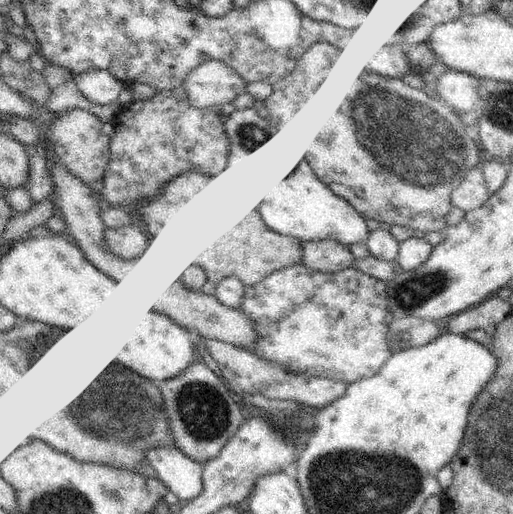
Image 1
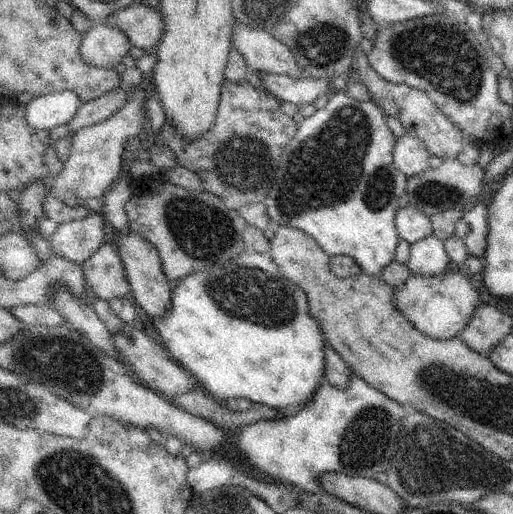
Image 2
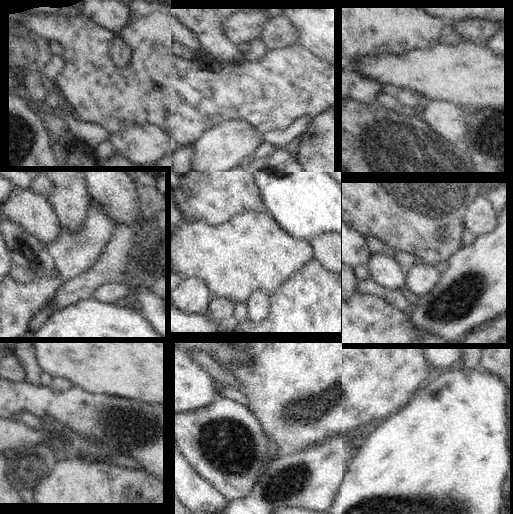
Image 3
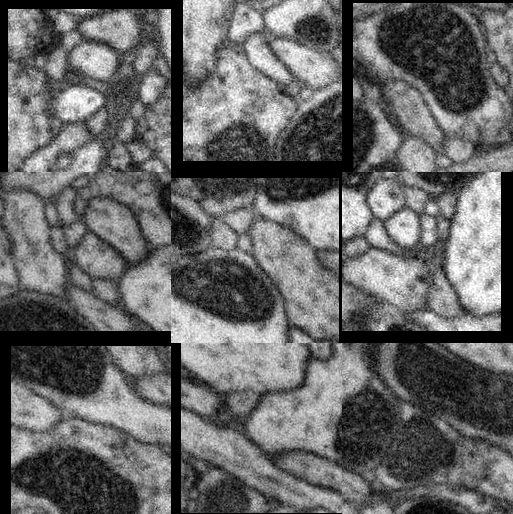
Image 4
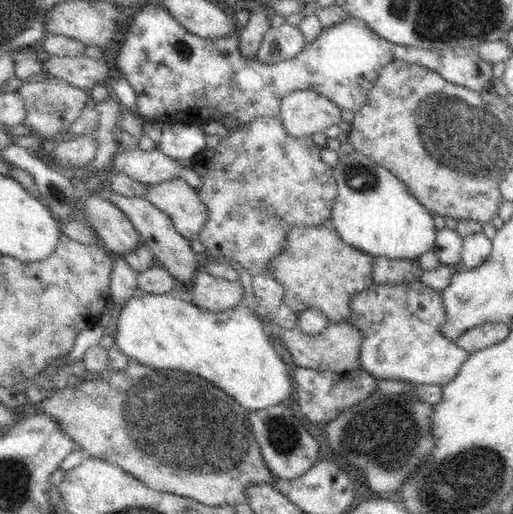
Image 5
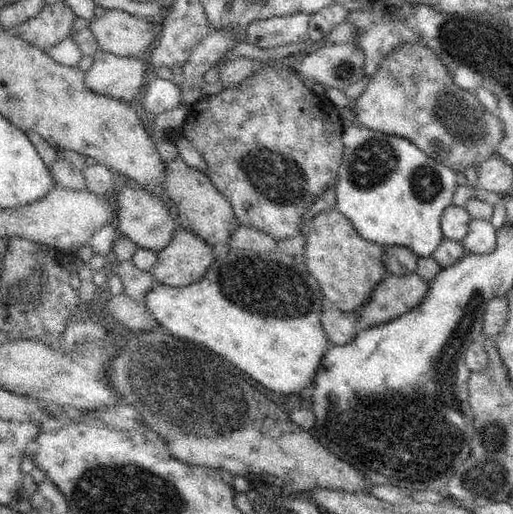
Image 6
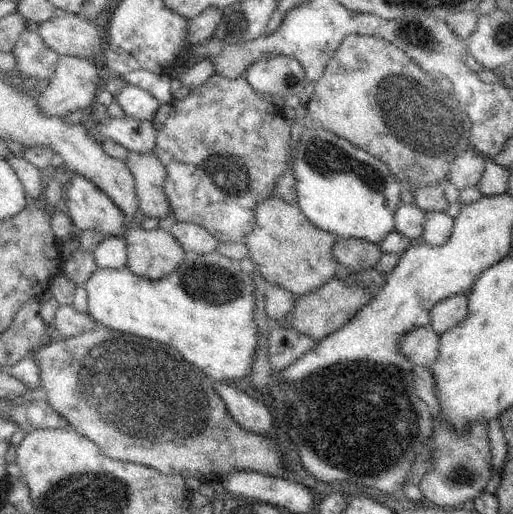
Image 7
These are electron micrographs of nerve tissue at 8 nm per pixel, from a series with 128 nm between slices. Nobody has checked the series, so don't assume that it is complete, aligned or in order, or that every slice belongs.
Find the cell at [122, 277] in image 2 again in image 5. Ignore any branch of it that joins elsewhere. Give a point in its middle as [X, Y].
[212, 294]

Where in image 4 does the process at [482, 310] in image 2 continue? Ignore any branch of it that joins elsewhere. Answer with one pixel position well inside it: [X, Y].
[441, 298]

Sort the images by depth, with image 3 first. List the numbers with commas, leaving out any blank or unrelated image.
3, 1, 5, 7, 6, 4, 2

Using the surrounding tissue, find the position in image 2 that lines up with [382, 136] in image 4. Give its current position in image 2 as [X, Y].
[387, 142]

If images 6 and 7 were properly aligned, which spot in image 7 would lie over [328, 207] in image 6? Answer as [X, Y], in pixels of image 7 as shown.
[286, 205]

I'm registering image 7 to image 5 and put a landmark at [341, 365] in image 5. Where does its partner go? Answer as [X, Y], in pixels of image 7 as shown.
[303, 333]

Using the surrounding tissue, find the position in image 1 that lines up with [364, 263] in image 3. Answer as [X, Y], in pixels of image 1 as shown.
[354, 237]

